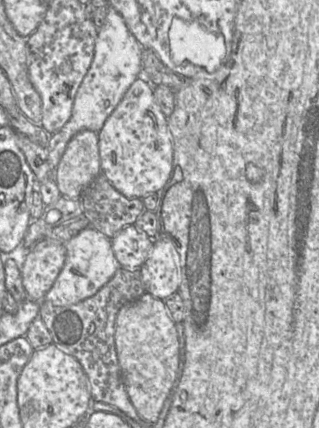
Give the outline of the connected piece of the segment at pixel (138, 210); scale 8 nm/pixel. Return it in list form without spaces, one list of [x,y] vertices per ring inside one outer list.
[[[101,174],[82,195],[81,204],[90,227],[109,239],[123,228],[135,225],[145,211],[142,199],[126,198]]]

